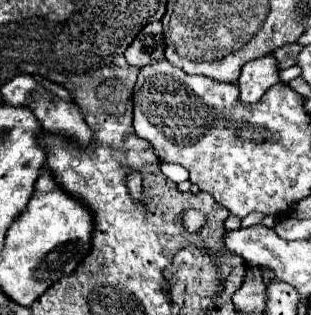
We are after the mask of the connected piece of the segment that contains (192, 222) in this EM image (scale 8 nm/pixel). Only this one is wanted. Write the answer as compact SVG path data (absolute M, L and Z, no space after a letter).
M187 210L182 214L183 224L186 224L188 232L197 232L206 222L206 217L196 210Z

